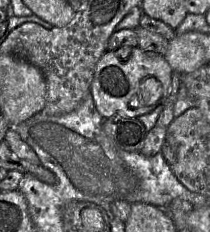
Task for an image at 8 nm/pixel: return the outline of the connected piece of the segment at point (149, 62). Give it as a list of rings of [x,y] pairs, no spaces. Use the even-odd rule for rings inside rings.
[[[133,47],[127,60],[120,59],[116,51],[106,51],[97,62],[90,92],[98,113],[103,119],[115,115],[124,115],[128,118],[138,118],[148,114],[163,104],[172,84],[173,70],[163,56],[156,53],[146,52],[140,47]],[[149,77],[157,79],[161,83],[160,100],[150,106],[144,106],[144,101],[150,96],[141,95],[141,84]]]

